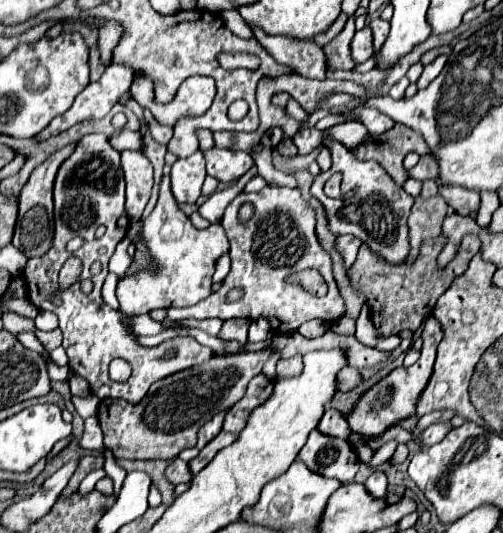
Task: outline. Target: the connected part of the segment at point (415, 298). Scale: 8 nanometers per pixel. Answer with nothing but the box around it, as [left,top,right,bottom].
[348,237,480,337]

